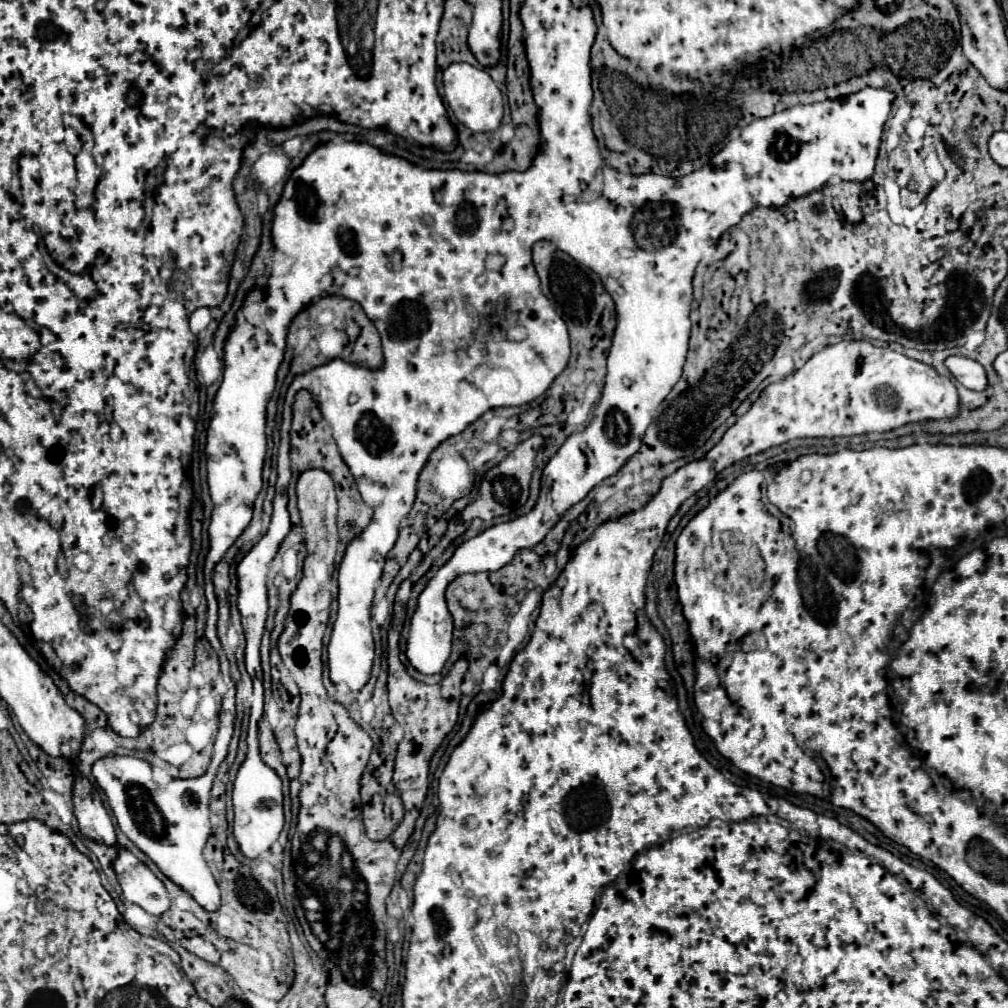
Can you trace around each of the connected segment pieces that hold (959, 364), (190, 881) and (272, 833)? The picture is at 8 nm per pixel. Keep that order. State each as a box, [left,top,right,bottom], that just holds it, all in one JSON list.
[[946,357,988,391],[92,756,222,913],[232,767,284,859]]

